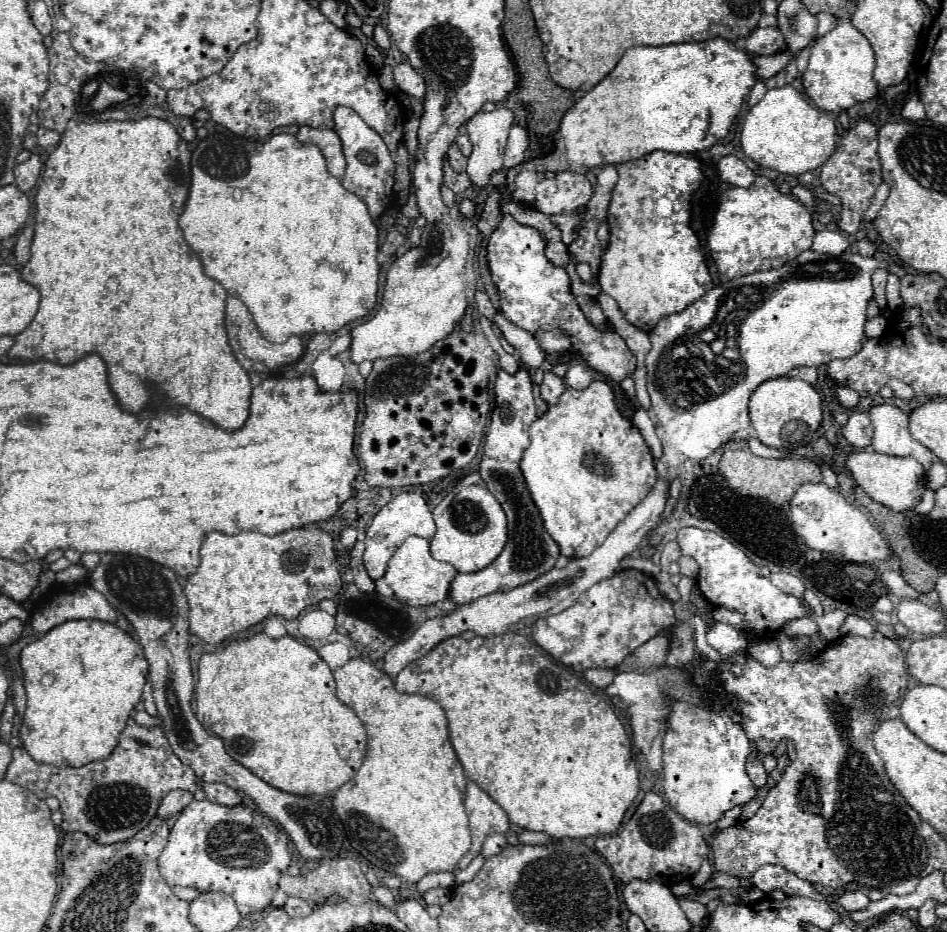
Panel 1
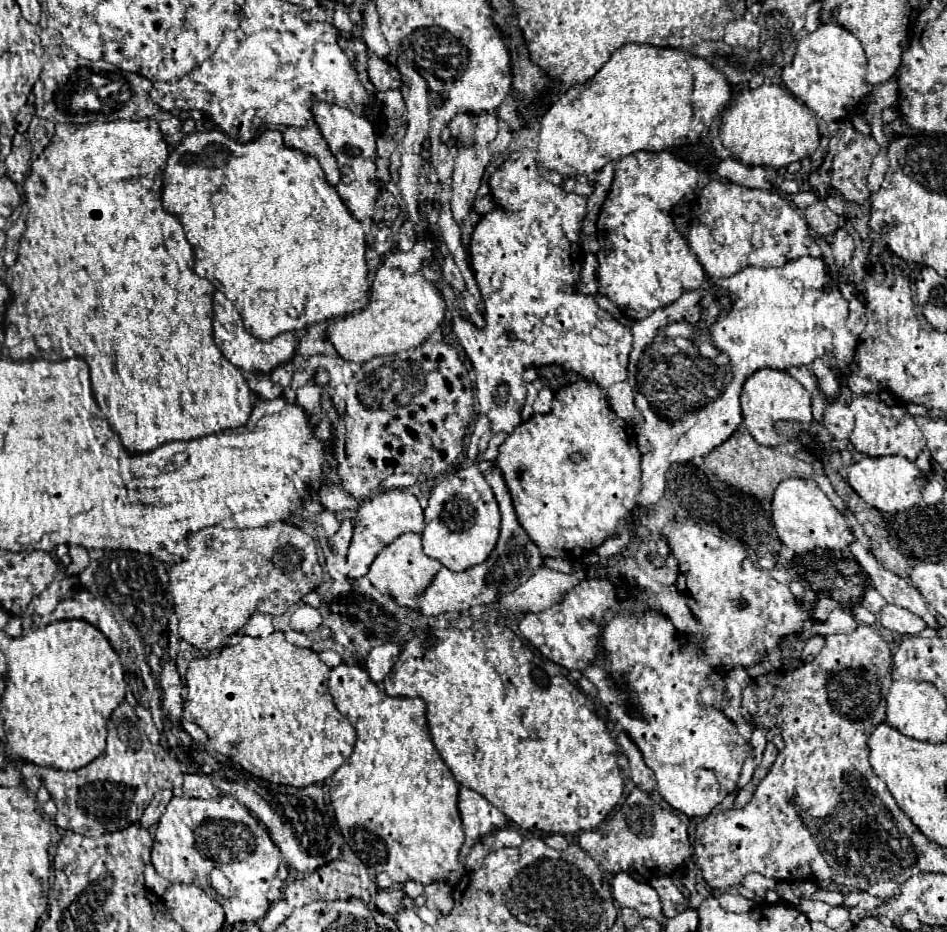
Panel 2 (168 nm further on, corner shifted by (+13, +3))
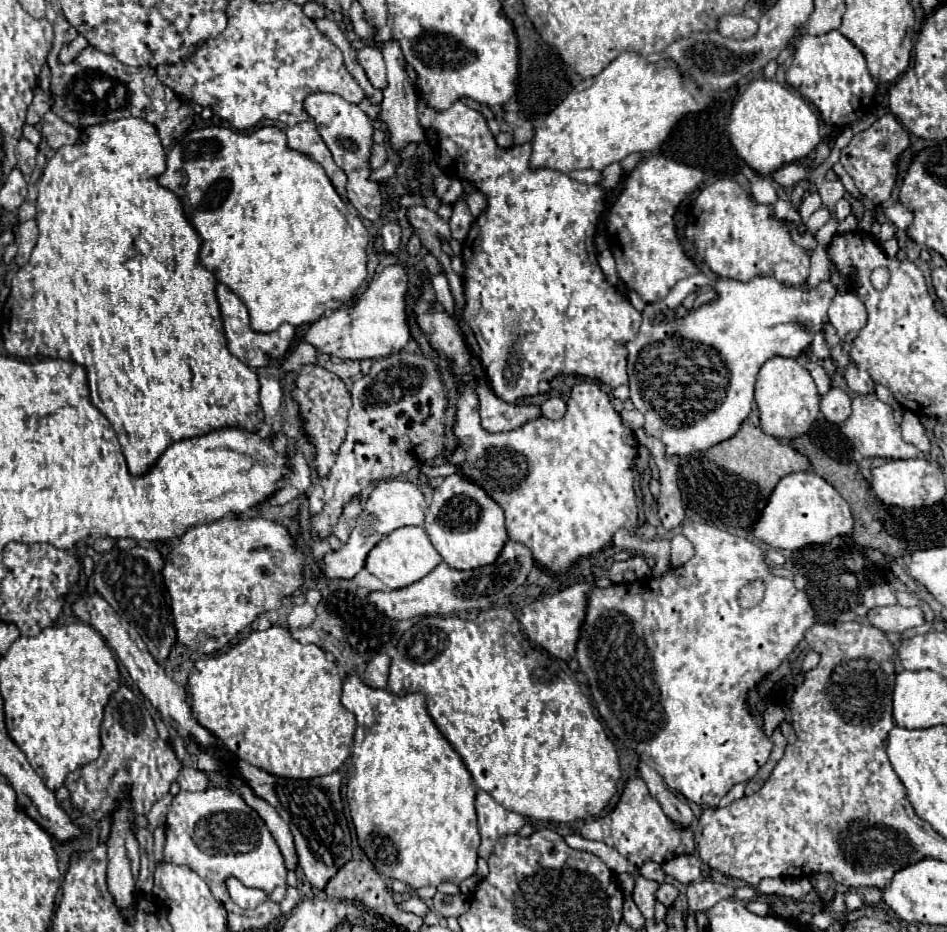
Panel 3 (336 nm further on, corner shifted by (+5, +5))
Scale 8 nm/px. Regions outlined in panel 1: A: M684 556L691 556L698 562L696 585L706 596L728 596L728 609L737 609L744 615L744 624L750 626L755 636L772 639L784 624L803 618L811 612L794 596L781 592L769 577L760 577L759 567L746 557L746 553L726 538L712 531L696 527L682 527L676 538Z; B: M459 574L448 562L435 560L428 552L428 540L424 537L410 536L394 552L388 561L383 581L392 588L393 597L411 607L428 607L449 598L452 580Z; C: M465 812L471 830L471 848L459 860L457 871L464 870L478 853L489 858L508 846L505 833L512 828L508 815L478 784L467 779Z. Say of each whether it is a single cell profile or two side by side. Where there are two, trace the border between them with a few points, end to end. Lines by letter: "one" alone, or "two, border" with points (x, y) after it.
A: one
B: one
C: two, border (504, 833), (490, 834), (483, 841), (480, 848), (481, 852)

